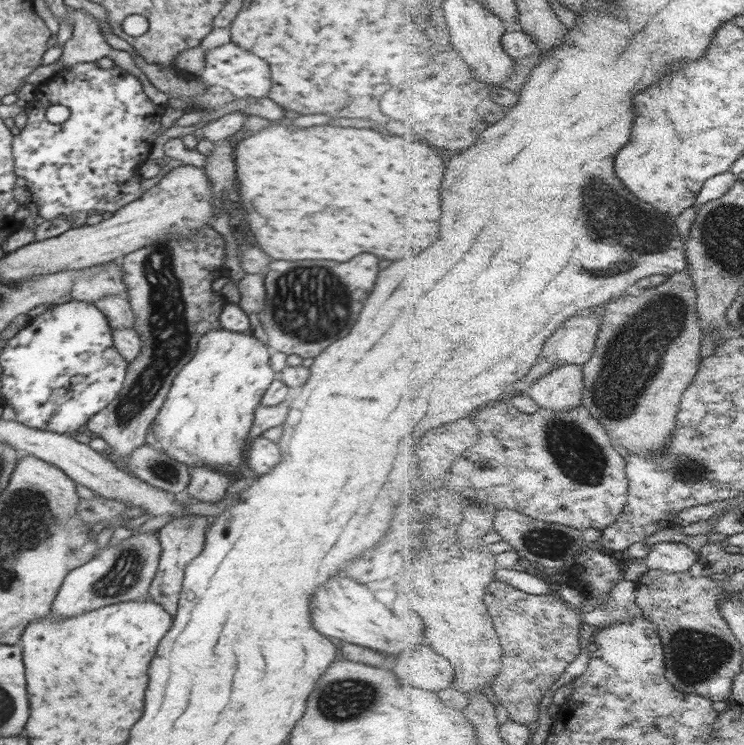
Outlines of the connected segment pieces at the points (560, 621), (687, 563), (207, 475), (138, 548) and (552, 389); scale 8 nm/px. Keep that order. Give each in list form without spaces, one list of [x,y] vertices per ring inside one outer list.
[[[496,580],[489,587],[485,601],[493,614],[497,631],[505,646],[505,665],[492,688],[499,702],[508,710],[510,718],[522,724],[532,724],[538,721],[540,704],[546,692],[554,686],[554,682],[562,678],[562,674],[570,668],[570,664],[576,662],[576,658],[582,654],[584,646],[580,644],[580,638],[582,626],[585,624],[584,611],[568,604],[556,592],[544,595],[532,594],[519,590],[504,580]]]
[[[666,541],[653,545],[648,557],[643,561],[654,570],[674,575],[692,570],[699,558],[699,552],[688,544]]]
[[[191,468],[191,478],[185,495],[192,496],[202,502],[215,502],[224,498],[230,482],[224,474],[207,468]]]
[[[156,531],[133,533],[130,537],[100,550],[90,562],[72,569],[52,601],[49,616],[64,620],[87,610],[96,610],[110,604],[134,601],[140,596],[149,598],[148,589],[157,573],[161,544]]]
[[[567,364],[545,374],[528,390],[544,408],[563,411],[583,405],[585,365]]]

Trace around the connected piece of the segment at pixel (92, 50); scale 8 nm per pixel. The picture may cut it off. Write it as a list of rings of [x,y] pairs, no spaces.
[[[75,10],[71,16],[74,22],[72,38],[64,44],[62,56],[58,60],[64,65],[64,69],[82,63],[94,63],[108,57],[115,65],[133,74],[133,53],[112,48],[88,11]]]

